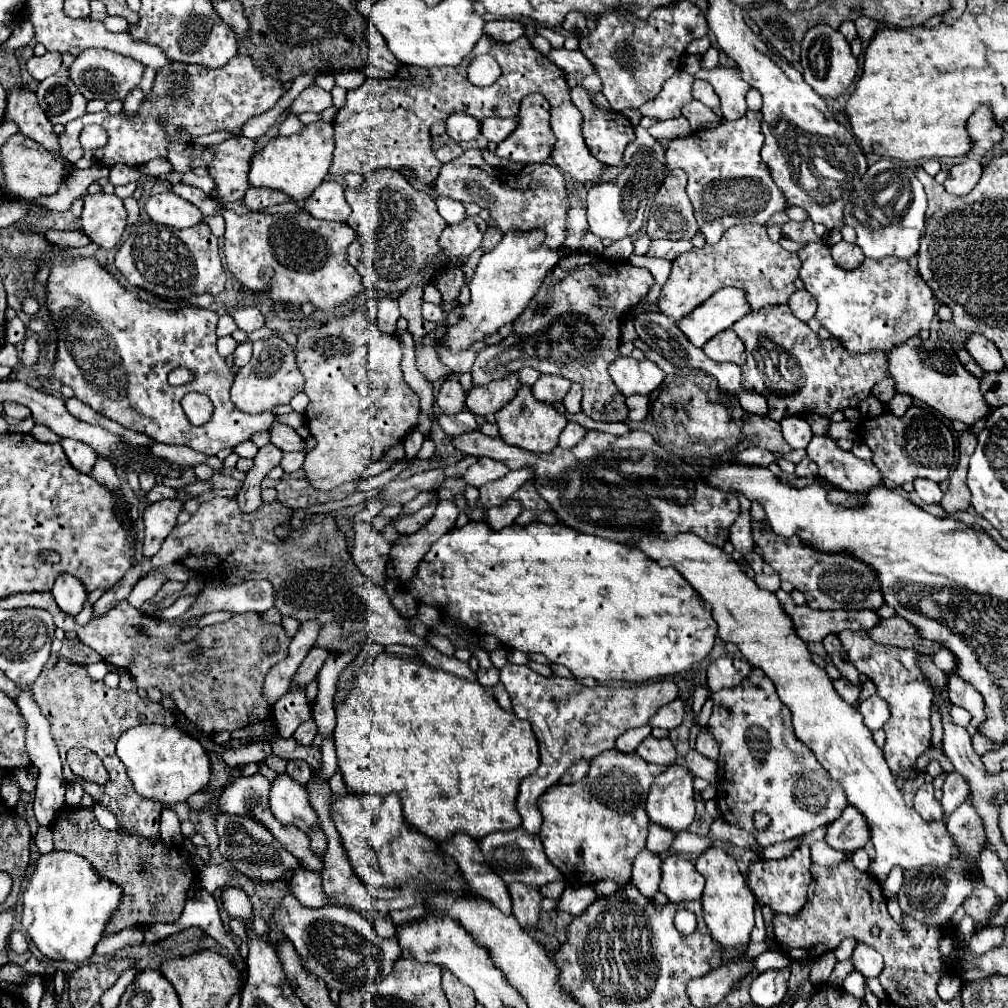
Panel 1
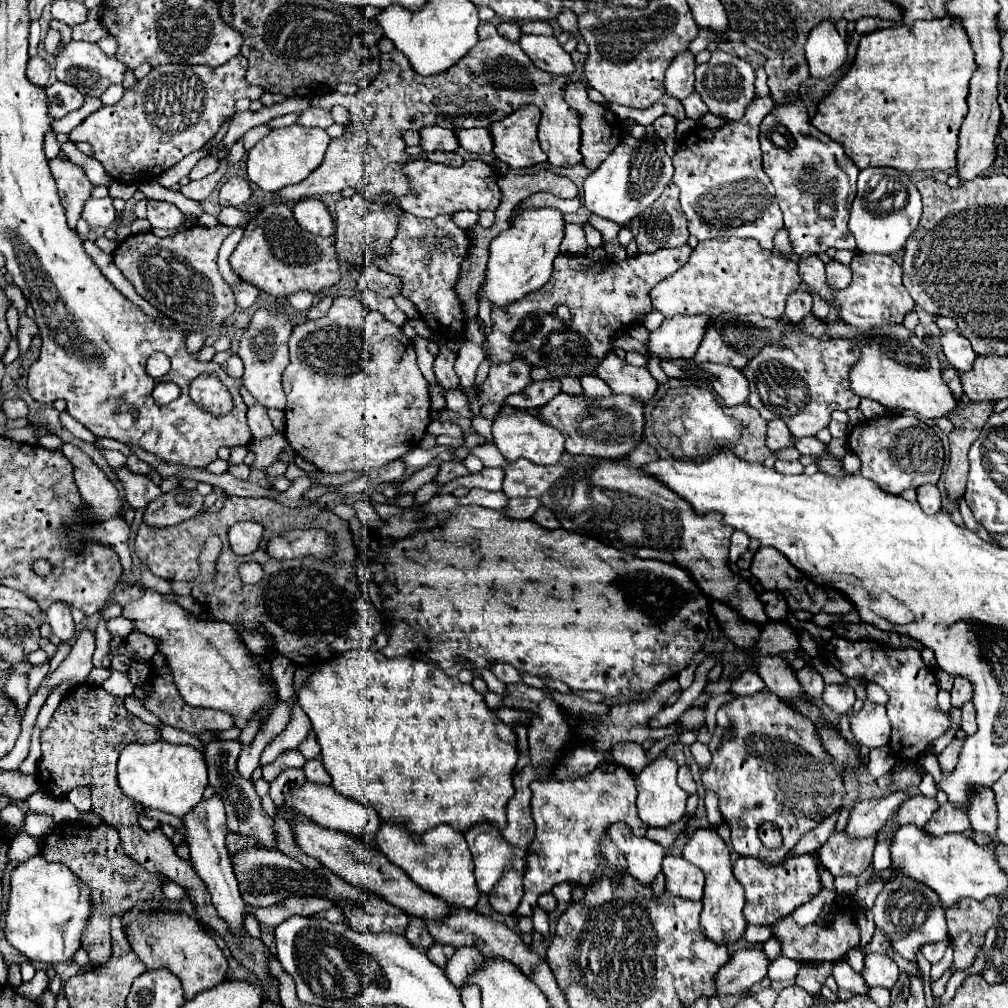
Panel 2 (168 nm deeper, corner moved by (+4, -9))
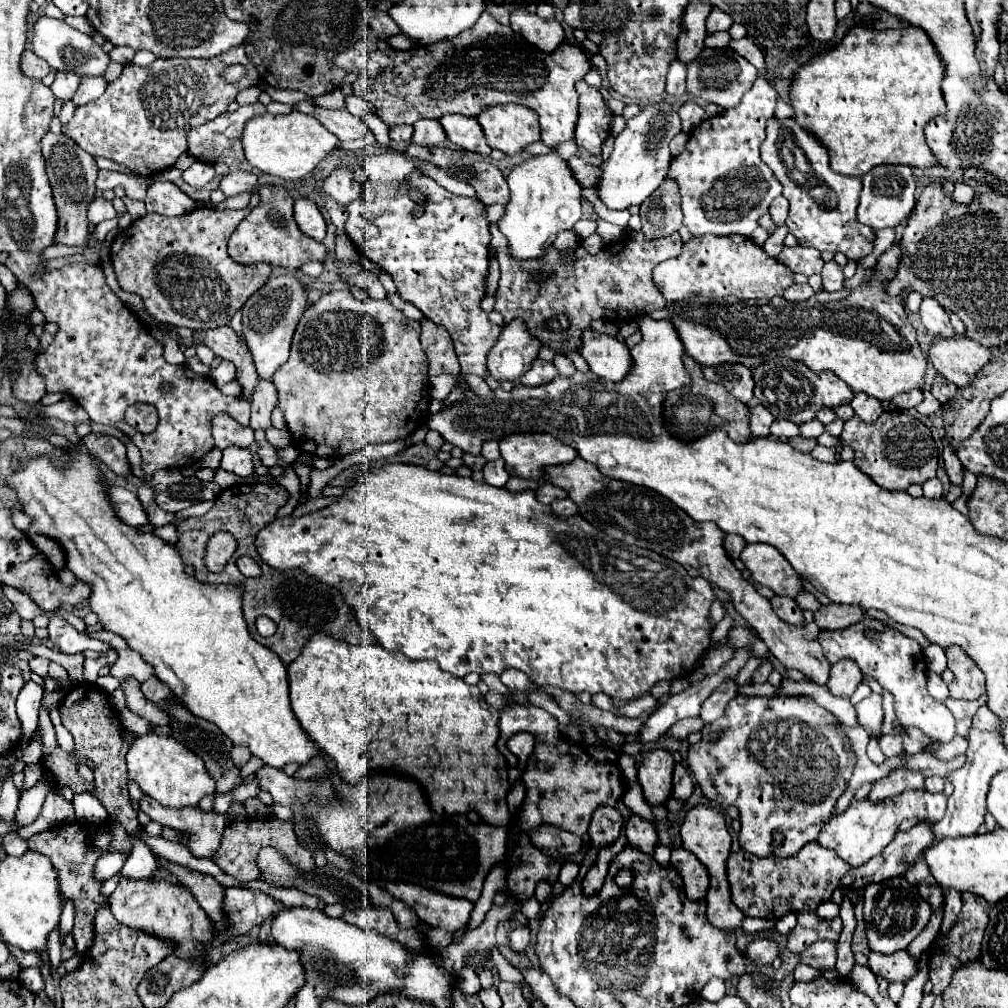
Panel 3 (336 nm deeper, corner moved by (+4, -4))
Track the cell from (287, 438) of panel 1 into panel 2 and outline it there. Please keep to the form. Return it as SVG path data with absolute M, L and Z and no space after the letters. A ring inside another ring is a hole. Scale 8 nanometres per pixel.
M255 402L253 406L247 408L247 424L253 432L253 438L265 438L269 434L275 434L271 420L267 416L267 408L259 402Z

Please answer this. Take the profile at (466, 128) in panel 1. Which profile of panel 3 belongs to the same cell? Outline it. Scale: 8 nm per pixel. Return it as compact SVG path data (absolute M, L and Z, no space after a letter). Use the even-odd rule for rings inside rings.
M421 119L415 123L415 133L413 133L413 143L417 145L425 145L425 147L433 147L433 145L441 145L447 139L443 127L439 121L429 121L429 119Z

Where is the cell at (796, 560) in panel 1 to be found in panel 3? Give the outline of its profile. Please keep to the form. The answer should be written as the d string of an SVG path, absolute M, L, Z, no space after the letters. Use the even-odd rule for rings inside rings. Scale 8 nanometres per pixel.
M747 545L741 559L751 571L753 581L769 587L775 595L787 595L795 599L799 593L805 591L803 579L797 575L797 571L793 571L789 561L773 545Z

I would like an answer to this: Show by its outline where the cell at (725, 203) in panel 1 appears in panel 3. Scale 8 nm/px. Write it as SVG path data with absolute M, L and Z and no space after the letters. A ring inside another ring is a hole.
M759 75L749 95L745 95L737 107L725 111L723 115L705 119L699 127L695 127L689 133L685 151L673 159L669 167L669 179L675 179L679 185L681 209L685 215L683 225L693 235L737 233L737 235L749 237L759 227L759 219L765 213L769 213L771 201L781 195L781 183L775 179L773 171L761 161L761 155L759 155L759 147L765 139L765 121L775 113L775 97L777 97L777 91L767 83L763 75Z

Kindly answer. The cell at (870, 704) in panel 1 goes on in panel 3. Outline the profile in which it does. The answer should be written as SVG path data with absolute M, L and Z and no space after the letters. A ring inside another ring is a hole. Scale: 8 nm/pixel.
M871 693L863 701L855 705L857 711L857 721L859 725L871 735L879 737L881 735L881 725L883 725L883 709L881 709L881 695Z

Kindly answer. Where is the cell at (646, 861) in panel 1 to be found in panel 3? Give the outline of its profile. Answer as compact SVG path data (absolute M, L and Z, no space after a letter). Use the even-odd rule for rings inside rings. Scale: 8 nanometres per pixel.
M631 815L625 827L625 835L629 839L629 845L633 845L635 849L651 855L653 849L657 847L657 831L653 827L653 823L641 819L639 815Z

